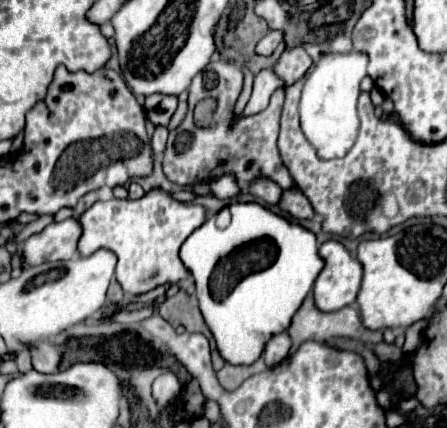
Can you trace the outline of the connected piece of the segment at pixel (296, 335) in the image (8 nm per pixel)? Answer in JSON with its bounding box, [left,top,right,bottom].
[287,294,383,352]

